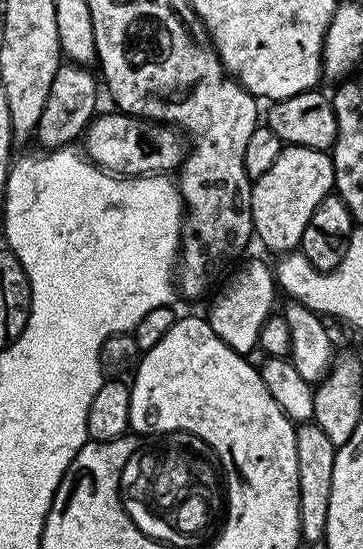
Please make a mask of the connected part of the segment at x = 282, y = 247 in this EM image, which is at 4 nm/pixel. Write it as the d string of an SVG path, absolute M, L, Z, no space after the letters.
M283 145L280 156L276 156L272 168L264 172L264 176L253 179L250 187L252 200L252 220L257 241L262 241L270 250L275 250L275 255L281 256L287 252L294 252L302 245L304 228L308 220L312 220L312 212L324 200L326 194L334 190L334 160L327 151L303 146Z

